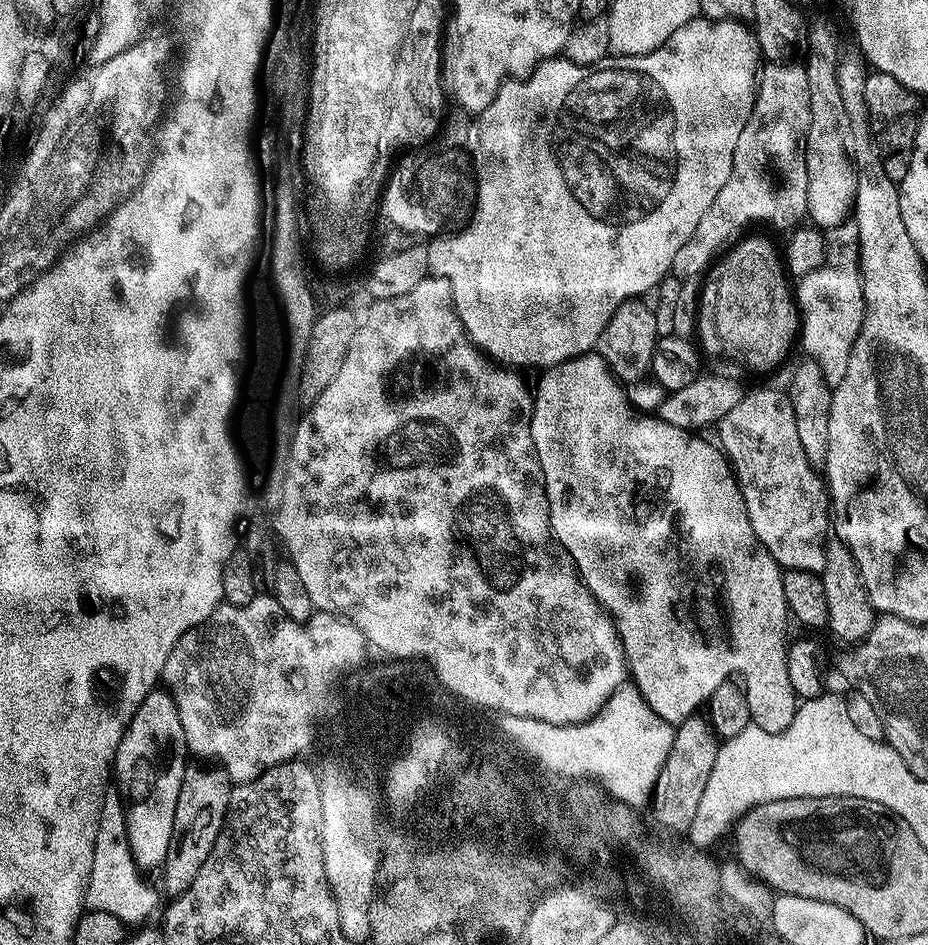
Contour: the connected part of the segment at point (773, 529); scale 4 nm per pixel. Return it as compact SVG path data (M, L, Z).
M776 388L745 391L738 406L734 406L730 414L720 419L718 431L719 447L728 457L732 471L736 474L740 493L746 502L746 514L750 514L750 526L754 526L754 534L758 534L766 550L770 550L772 557L780 563L781 569L823 573L830 539L830 497L825 477L812 469L815 468L813 461L808 460L806 450L802 450L802 441L798 439L798 422L794 422L791 395L787 391L779 392Z

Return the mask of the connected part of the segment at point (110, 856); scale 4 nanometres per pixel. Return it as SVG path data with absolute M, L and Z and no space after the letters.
M112 794L105 795L100 817L96 819L96 831L92 846L92 864L88 870L88 880L84 886L85 905L93 912L105 912L120 920L124 926L136 924L143 925L143 920L156 908L156 892L143 880L142 869L134 862L130 842L128 841L128 814L125 805L120 804L120 800Z

